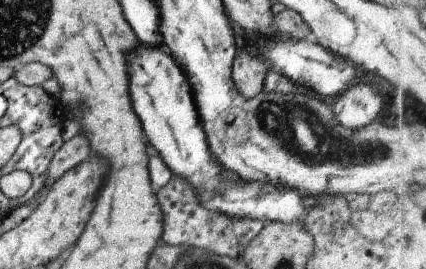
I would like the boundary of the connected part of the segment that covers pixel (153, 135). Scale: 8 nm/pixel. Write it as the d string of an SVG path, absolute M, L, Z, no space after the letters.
M141 44L141 48L129 52L127 68L129 68L131 104L141 120L147 142L161 154L169 172L173 174L172 176L181 176L181 180L185 180L189 186L193 186L197 200L201 202L203 208L225 214L231 220L261 220L261 222L265 222L265 225L268 222L293 224L293 222L301 222L307 198L312 197L316 201L319 199L317 196L301 196L295 188L287 188L285 184L271 184L271 182L257 182L257 180L247 182L225 169L225 166L209 150L207 136L194 102L192 88L185 78L185 74L181 72L173 58L169 54L165 54L161 48L151 48L151 46Z

